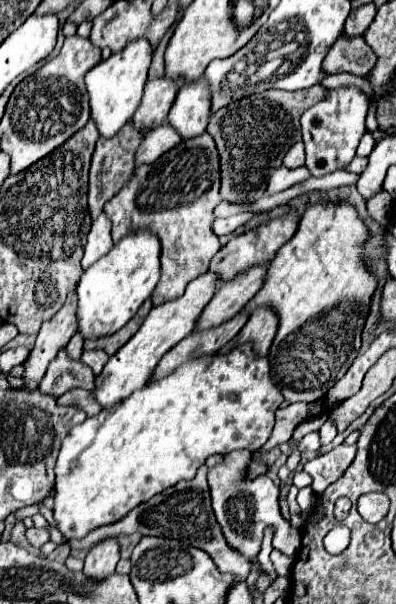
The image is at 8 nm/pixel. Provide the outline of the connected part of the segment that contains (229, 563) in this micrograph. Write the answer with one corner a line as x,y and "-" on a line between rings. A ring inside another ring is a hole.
203,465
193,479
179,481
177,485
167,487
163,493
157,493
149,501
139,503
121,521
97,527
85,539
69,541
67,545
71,549
91,549
93,545
97,545
99,541
103,541
107,537
117,537
121,533
129,535
129,533
135,533
135,531
139,531
141,535
161,535
161,537
177,539
177,541
183,541
187,545
193,545
197,549
203,549
205,553
211,555
211,559
215,561
215,565
217,565
217,569
221,573
233,573
233,575
245,579
249,575
249,571
251,571
251,565
241,555
233,553
233,549
229,549
229,545
225,545
225,537
223,537
223,533
219,529
219,523
215,521
215,515
213,515
213,509
211,509
207,471
209,471
207,465

